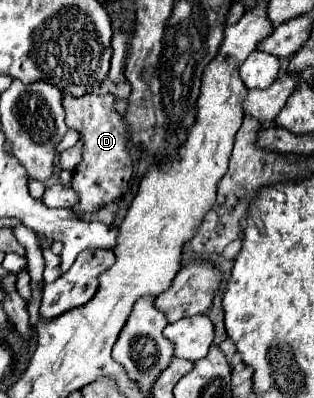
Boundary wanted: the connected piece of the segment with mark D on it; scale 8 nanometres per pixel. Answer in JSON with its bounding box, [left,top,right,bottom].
[64,95,132,215]

